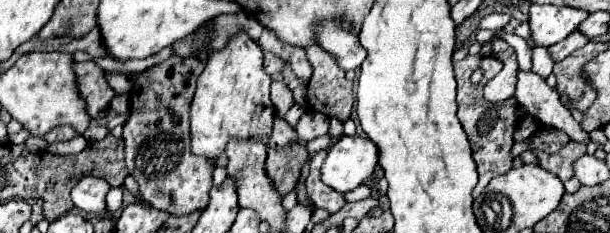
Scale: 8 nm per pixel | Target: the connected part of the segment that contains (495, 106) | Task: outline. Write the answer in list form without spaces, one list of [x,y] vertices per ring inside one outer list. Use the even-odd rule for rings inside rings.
[[[469,57],[469,59],[461,59],[457,61],[455,67],[455,77],[457,77],[457,103],[459,103],[459,121],[471,141],[473,147],[473,159],[477,163],[477,171],[479,171],[479,183],[473,189],[473,197],[477,199],[483,189],[487,187],[487,183],[497,177],[503,175],[505,171],[511,169],[513,163],[513,155],[511,149],[513,147],[513,131],[517,127],[517,105],[515,101],[503,101],[503,103],[487,103],[483,99],[483,85],[493,79],[499,71],[501,71],[501,61],[495,57]],[[479,69],[483,71],[483,79],[479,83],[471,83],[471,73]]]

